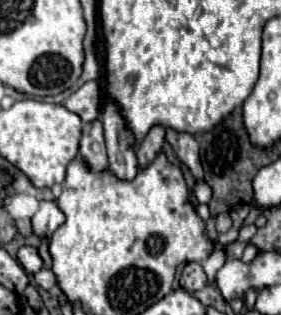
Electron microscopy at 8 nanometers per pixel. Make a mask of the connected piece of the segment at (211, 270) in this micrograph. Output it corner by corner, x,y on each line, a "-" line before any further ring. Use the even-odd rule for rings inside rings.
217,249
217,251
213,251
213,255
211,255
209,259
201,261
201,267
203,267
203,269
205,269
205,273
207,273
209,285
211,285
211,281
215,279
217,271
223,267
225,259
227,259
227,253
225,253
225,249

